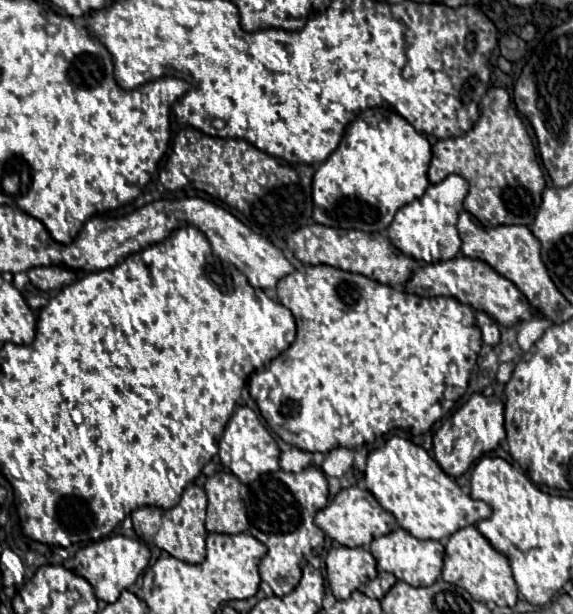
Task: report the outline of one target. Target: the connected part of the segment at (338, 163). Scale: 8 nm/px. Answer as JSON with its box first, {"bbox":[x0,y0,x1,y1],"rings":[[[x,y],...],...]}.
{"bbox":[312,110,432,232],"rings":[[[364,110],[348,124],[346,134],[340,146],[332,156],[320,164],[312,182],[312,200],[314,200],[314,220],[324,226],[334,228],[354,228],[364,232],[384,232],[396,212],[410,204],[412,200],[424,196],[428,182],[428,166],[432,160],[432,148],[424,134],[418,134],[400,114],[388,110]]]}

